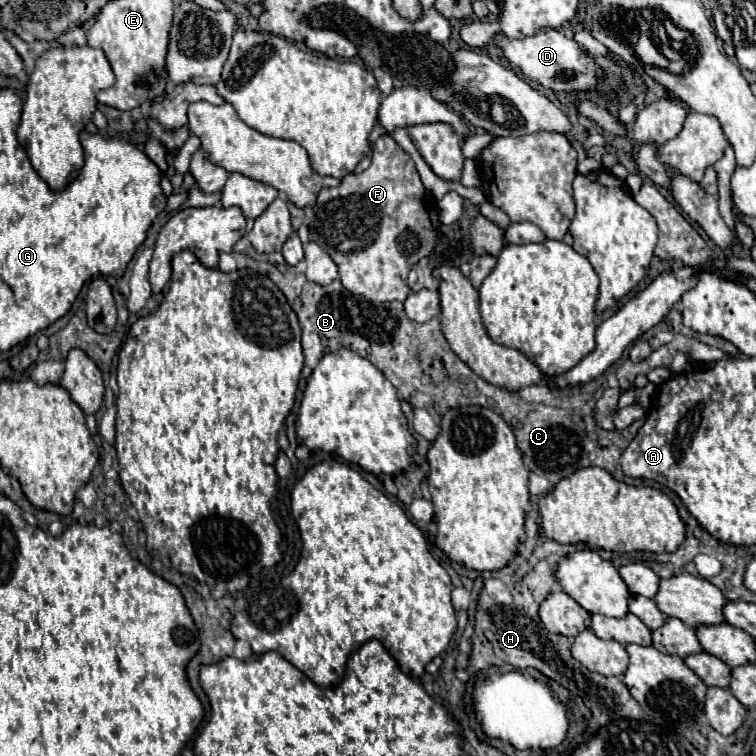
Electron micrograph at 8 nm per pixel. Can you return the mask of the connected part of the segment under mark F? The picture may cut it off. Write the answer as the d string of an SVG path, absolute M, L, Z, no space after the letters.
M383 135L373 145L373 159L369 169L363 173L349 173L343 177L341 185L331 189L321 189L317 203L311 207L313 219L309 223L311 241L325 249L339 267L339 279L347 291L353 295L363 295L369 301L405 301L411 289L405 279L411 267L425 255L431 253L433 241L437 237L435 223L427 209L427 191L419 179L413 159L389 137Z

